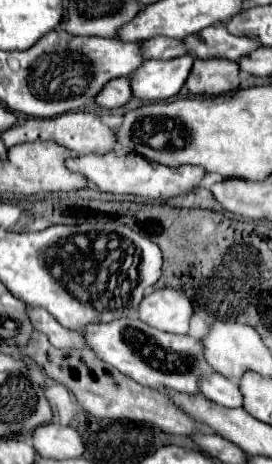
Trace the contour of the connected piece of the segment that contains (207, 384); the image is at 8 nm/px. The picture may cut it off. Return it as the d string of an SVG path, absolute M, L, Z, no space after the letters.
M210 373L206 377L200 377L200 393L208 397L210 401L224 405L224 407L240 407L240 387L234 381L228 381L220 373Z

